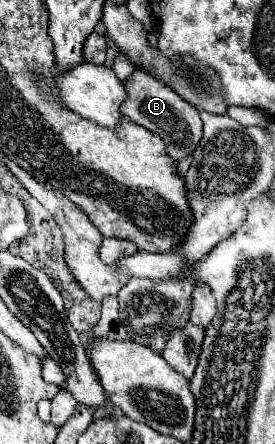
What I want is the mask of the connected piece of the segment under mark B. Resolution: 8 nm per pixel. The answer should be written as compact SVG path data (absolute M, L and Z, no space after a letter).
M133 70L133 74L123 82L127 98L121 104L121 114L135 124L147 128L153 134L159 134L165 140L167 154L173 158L173 162L181 162L185 156L189 156L201 136L203 136L203 122L199 118L199 112L187 104L179 94L175 94L169 86L159 82L157 78L149 76L145 70Z

